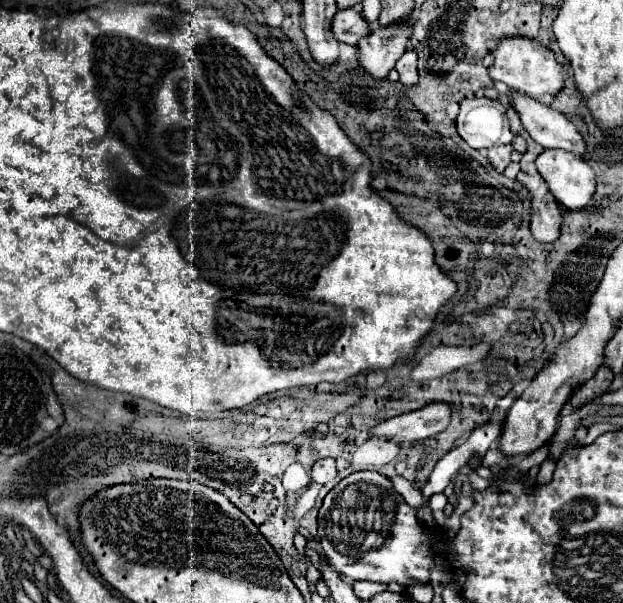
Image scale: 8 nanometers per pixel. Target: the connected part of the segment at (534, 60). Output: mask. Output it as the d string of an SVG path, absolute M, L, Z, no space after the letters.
M508 37L508 39L502 39L492 53L494 53L494 63L490 65L492 81L502 81L510 89L526 93L534 99L540 99L546 95L556 97L564 89L564 83L568 77L566 65L558 63L554 51L540 45L538 41L526 39L526 37Z

